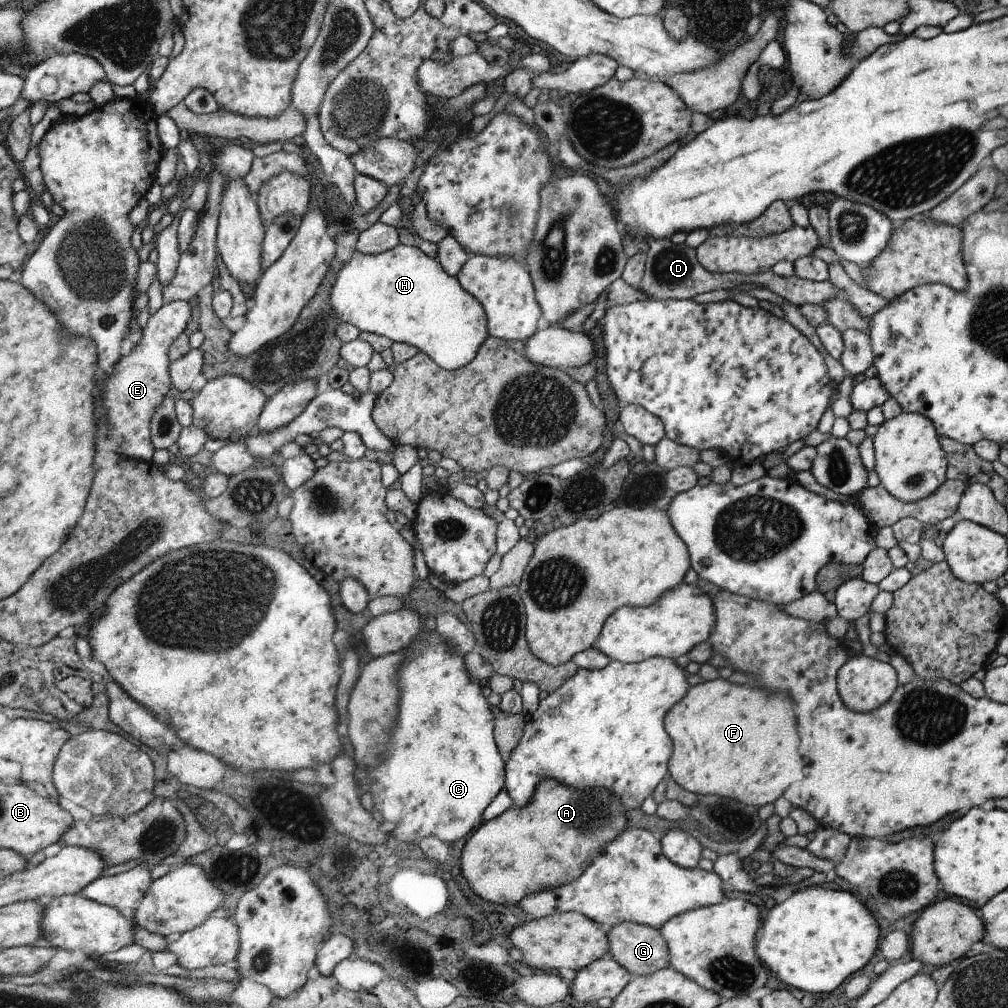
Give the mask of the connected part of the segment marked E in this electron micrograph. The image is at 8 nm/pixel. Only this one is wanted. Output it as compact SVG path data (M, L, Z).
M170 301L158 312L150 315L146 328L142 329L144 338L136 342L130 338L126 342L126 355L109 377L108 384L102 382L102 417L108 418L112 428L108 434L111 441L118 443L116 452L122 457L132 457L143 461L152 460L155 452L150 438L150 419L162 399L170 394L170 359L172 344L184 331L192 316L192 307L188 301Z

